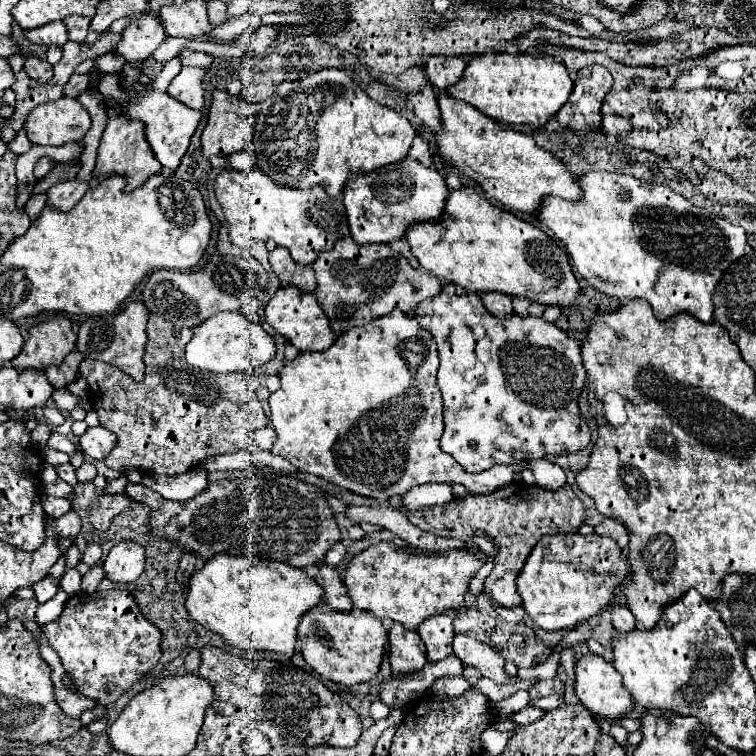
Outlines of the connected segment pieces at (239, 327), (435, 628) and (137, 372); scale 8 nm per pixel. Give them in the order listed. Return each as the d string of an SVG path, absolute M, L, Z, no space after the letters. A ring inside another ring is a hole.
M219 312L193 330L193 338L185 348L185 360L209 372L247 372L269 362L275 354L275 338L261 324L251 322L243 312Z
M439 614L439 616L431 616L429 620L425 620L423 624L419 624L419 634L427 646L427 660L443 660L447 658L453 650L451 650L451 642L455 636L453 630L453 618L447 614Z
M129 302L123 310L103 316L91 316L79 326L77 334L77 350L81 350L87 358L109 362L135 380L143 378L143 348L147 342L145 326L147 326L149 310L143 302Z

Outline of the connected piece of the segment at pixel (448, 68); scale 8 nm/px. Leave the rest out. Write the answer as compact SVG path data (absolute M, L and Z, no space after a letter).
M431 56L425 64L427 80L439 90L455 84L455 80L463 76L463 68L465 62L459 56Z

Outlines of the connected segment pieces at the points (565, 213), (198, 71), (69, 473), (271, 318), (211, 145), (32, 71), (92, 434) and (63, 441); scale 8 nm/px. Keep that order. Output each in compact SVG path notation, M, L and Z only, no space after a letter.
M589 172L579 178L579 184L583 188L583 200L571 202L547 198L543 200L537 216L565 244L579 274L607 296L615 296L619 300L647 300L659 320L679 312L689 312L701 322L713 322L713 292L723 272L735 260L745 256L745 230L723 220L721 216L703 216L687 198L673 192L669 186L649 184L633 176Z
M183 66L181 72L167 86L167 94L187 104L187 108L201 110L203 108L203 88L201 88L203 76L205 76L203 68Z
M61 464L61 466L57 466L55 470L57 470L57 474L59 474L59 478L61 478L61 480L69 482L71 486L75 486L75 484L77 484L77 476L75 476L75 470L73 470L73 466L71 466L71 464Z
M283 286L271 296L271 300L265 308L265 320L273 326L275 332L285 336L299 352L325 350L335 342L335 334L329 326L329 320L323 312L323 308L319 306L315 294L303 292L297 286Z
M215 90L213 92L213 102L209 108L209 118L207 118L207 126L201 134L201 150L205 158L211 158L215 154L219 156L229 156L237 150L243 150L253 139L257 120L257 112L253 108L253 104L249 104L247 100L243 100L241 96L231 96L225 90Z
M27 56L25 72L27 72L29 78L33 78L33 80L37 80L41 84L45 84L45 82L49 82L53 78L53 66L47 60L37 58L37 56Z
M103 426L87 428L85 434L79 438L79 448L83 450L83 454L97 460L103 460L113 446L115 446L115 434Z
M52 432L49 438L49 443L53 440L53 448L62 451L69 456L76 452L75 445L70 442L64 435Z

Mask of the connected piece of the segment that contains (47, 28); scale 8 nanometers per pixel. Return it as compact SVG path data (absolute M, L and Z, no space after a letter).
M49 22L33 30L23 30L25 38L37 46L63 46L67 42L67 30L63 22Z

